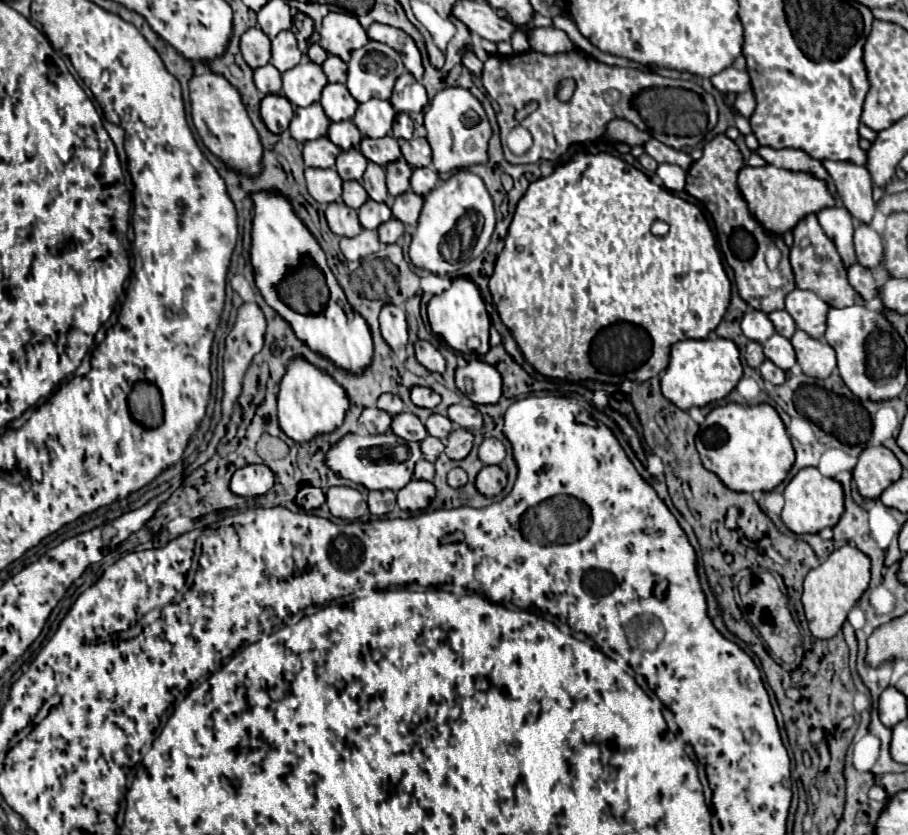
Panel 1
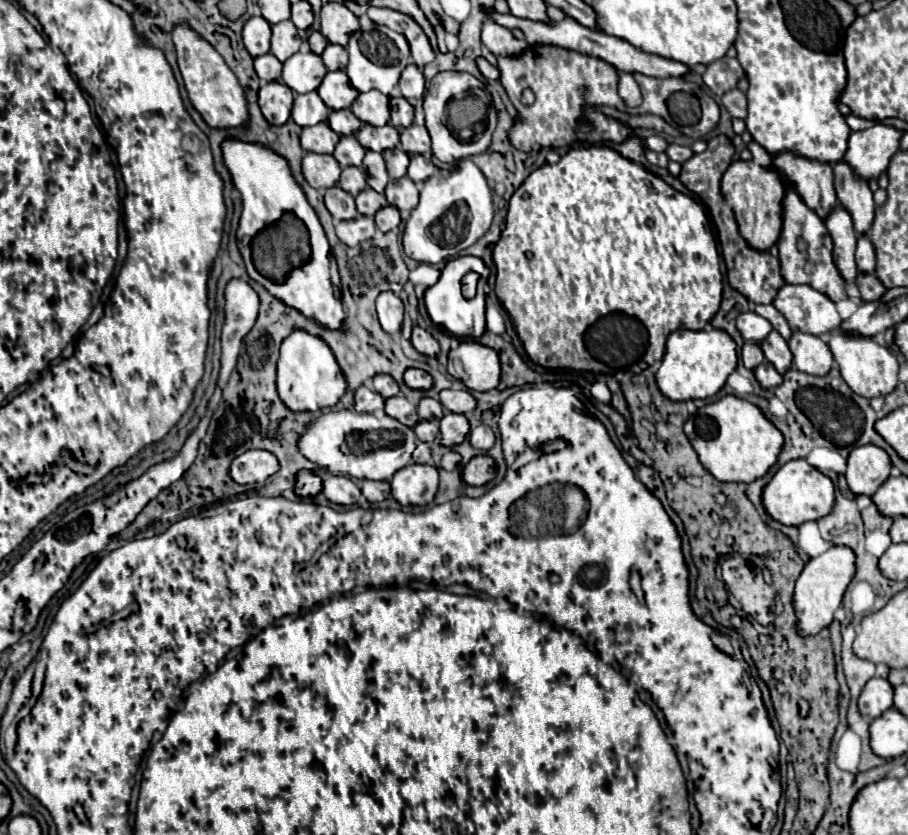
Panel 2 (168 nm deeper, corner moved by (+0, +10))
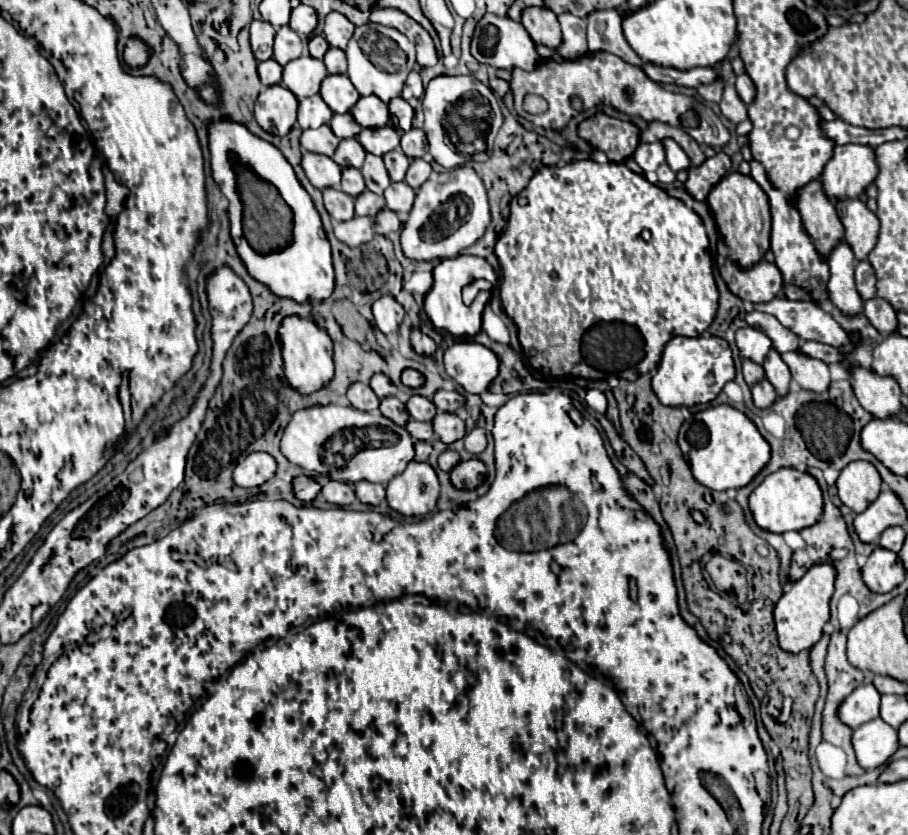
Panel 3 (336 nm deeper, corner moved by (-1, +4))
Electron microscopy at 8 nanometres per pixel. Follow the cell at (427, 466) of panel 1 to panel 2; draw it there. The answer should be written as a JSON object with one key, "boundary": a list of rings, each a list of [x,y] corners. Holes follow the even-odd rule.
{"boundary":[[[418,442],[416,450],[414,450],[414,462],[416,464],[434,464],[432,456],[430,456],[430,444]]]}

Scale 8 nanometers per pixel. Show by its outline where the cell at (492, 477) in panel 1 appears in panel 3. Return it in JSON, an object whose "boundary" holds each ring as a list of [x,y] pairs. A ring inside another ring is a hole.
{"boundary":[[[477,458],[459,462],[451,472],[451,484],[459,490],[473,490],[485,480],[485,464]]]}

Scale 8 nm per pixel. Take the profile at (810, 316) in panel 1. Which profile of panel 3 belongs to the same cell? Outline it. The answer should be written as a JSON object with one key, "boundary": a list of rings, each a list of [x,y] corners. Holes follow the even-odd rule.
{"boundary":[[[777,296],[777,298],[773,298],[771,302],[765,302],[765,304],[753,304],[753,308],[755,310],[761,310],[761,312],[767,312],[767,314],[773,314],[785,328],[789,328],[791,332],[795,332],[803,340],[815,340],[815,342],[823,342],[823,344],[829,344],[829,346],[837,348],[841,352],[841,356],[843,356],[843,360],[839,362],[839,366],[843,366],[847,372],[851,372],[853,368],[861,366],[855,360],[857,348],[849,340],[847,332],[827,312],[823,312],[817,304],[813,304],[813,302],[793,302],[793,300],[787,300],[787,298]]]}

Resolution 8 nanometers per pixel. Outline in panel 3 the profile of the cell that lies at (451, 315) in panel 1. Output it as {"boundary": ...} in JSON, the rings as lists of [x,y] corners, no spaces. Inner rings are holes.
{"boundary":[[[463,254],[463,256],[457,256],[457,258],[441,260],[433,268],[433,278],[435,278],[435,282],[433,282],[431,290],[425,296],[425,312],[431,318],[433,326],[441,328],[441,330],[447,330],[453,336],[475,336],[481,330],[482,313],[490,295],[488,291],[481,291],[470,306],[465,306],[463,300],[461,300],[461,288],[471,284],[473,280],[479,280],[479,278],[489,280],[489,282],[495,284],[497,282],[497,274],[491,268],[491,264],[485,258],[481,258],[481,256]]]}

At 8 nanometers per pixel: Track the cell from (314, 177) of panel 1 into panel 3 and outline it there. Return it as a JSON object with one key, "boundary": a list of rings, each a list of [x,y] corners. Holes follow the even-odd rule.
{"boundary":[[[303,150],[301,166],[303,166],[309,182],[311,182],[315,188],[319,188],[319,190],[339,188],[341,168],[339,168],[339,164],[335,164],[329,156],[321,156],[321,154]]]}

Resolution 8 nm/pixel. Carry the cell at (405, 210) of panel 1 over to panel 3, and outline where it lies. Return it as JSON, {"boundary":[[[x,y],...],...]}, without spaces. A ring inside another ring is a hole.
{"boundary":[[[391,182],[391,186],[385,190],[387,208],[393,212],[409,212],[413,200],[415,200],[415,192],[407,182]]]}

